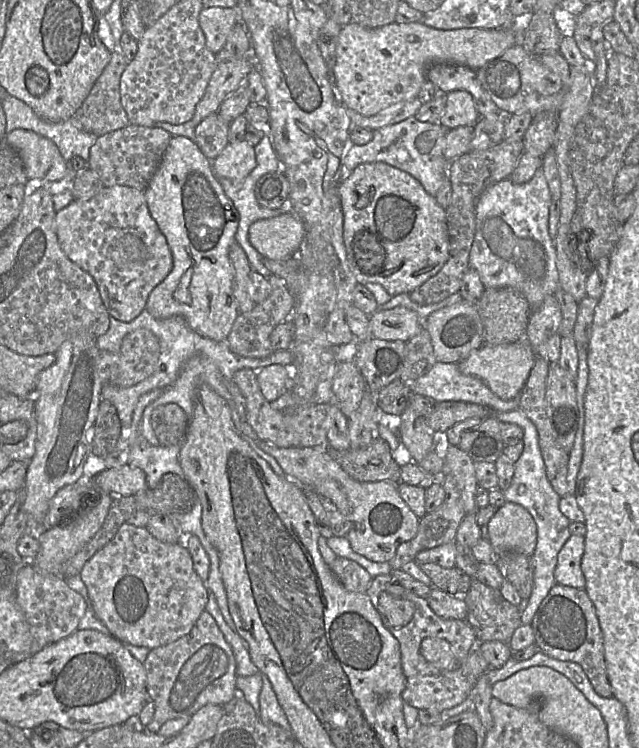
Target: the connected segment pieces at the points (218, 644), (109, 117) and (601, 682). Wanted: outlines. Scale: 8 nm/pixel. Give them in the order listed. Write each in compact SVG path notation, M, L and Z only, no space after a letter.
M204 610L191 631L178 640L153 648L144 662L149 699L154 703L149 729L158 732L168 720L190 718L208 704L223 706L234 698L236 660L213 617Z
M117 48L114 52L111 52L110 62L94 83L81 107L71 118L80 129L93 133L98 137L124 128L130 124L128 115L122 106L120 95L120 80L127 64L128 61L124 57L124 54L120 48Z
M556 583L541 602L530 624L535 645L540 652L557 660L579 664L595 692L604 698L612 698L612 687L607 678L603 635L595 607L584 589Z

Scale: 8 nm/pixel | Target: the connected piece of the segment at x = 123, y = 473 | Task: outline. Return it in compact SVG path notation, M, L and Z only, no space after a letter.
M128 464L104 469L93 478L93 483L114 496L133 495L148 487L145 473Z

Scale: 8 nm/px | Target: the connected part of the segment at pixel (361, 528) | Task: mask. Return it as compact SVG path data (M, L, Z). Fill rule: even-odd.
M265 441L256 442L260 449L277 461L285 474L296 478L304 487L316 492L352 522L352 528L347 533L346 539L357 554L372 562L389 563L395 556L397 548L416 535L419 518L402 500L395 483L387 481L360 483L353 480L330 457L328 448L279 448Z

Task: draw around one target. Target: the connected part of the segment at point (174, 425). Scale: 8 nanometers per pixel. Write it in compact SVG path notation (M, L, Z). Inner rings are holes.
M176 404L161 405L151 413L151 426L162 446L180 446L186 436L189 420Z

